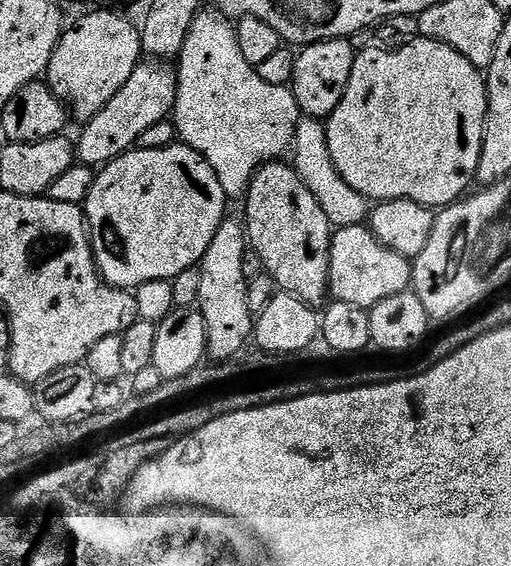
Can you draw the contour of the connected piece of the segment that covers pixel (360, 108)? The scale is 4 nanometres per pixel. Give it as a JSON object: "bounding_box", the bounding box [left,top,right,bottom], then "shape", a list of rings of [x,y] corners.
{"bounding_box":[326,37,488,211],"shape":[[[420,37],[401,49],[387,49],[386,51],[360,49],[357,52],[354,67],[350,71],[350,83],[346,83],[346,95],[342,95],[342,103],[338,103],[335,111],[326,118],[330,159],[341,179],[354,191],[358,191],[368,198],[369,202],[379,203],[406,199],[419,205],[426,205],[433,211],[439,211],[451,205],[452,202],[461,200],[469,192],[468,184],[470,186],[473,184],[478,171],[478,159],[482,155],[484,124],[487,118],[488,86],[485,74],[476,69],[474,63],[470,63],[458,51],[454,51],[454,47],[432,41],[428,37]]]}

